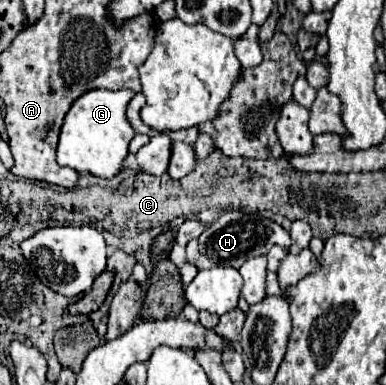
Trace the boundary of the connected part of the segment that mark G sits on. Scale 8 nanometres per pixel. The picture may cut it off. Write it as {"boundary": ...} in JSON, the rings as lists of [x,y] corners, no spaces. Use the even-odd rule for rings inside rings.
{"boundary":[[[96,88],[94,92],[86,92],[78,100],[74,100],[60,130],[56,162],[60,166],[74,168],[76,172],[90,172],[102,178],[116,176],[128,154],[128,144],[134,138],[134,130],[126,120],[126,106],[132,96],[134,92],[130,92],[128,88]]]}

